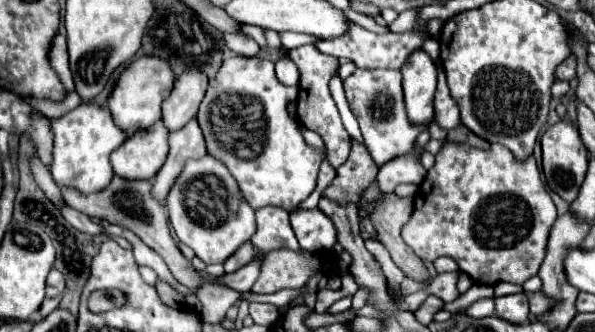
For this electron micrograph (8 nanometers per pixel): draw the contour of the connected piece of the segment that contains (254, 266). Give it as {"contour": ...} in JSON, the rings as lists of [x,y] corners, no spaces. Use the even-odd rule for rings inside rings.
{"contour":[[[256,248],[256,258],[254,258],[250,264],[242,266],[240,270],[236,270],[236,272],[232,272],[232,274],[222,276],[218,282],[224,282],[224,284],[228,284],[228,286],[232,286],[232,288],[236,288],[236,290],[240,290],[240,292],[250,290],[252,284],[256,282],[256,276],[260,274],[260,260],[262,260],[262,256],[264,256],[264,254]]]}

